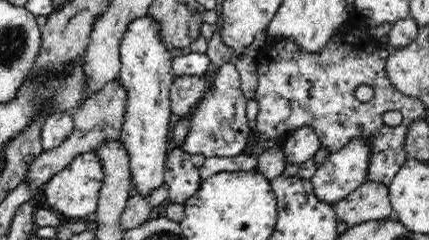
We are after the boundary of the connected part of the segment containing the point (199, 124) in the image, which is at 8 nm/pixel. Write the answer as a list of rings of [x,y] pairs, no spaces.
[[[224,63],[216,69],[212,75],[212,82],[204,93],[201,101],[189,113],[191,115],[191,127],[178,145],[183,152],[194,156],[201,154],[207,157],[234,157],[243,154],[247,145],[247,137],[252,129],[249,128],[247,115],[247,97],[241,88],[241,77],[235,64]]]

